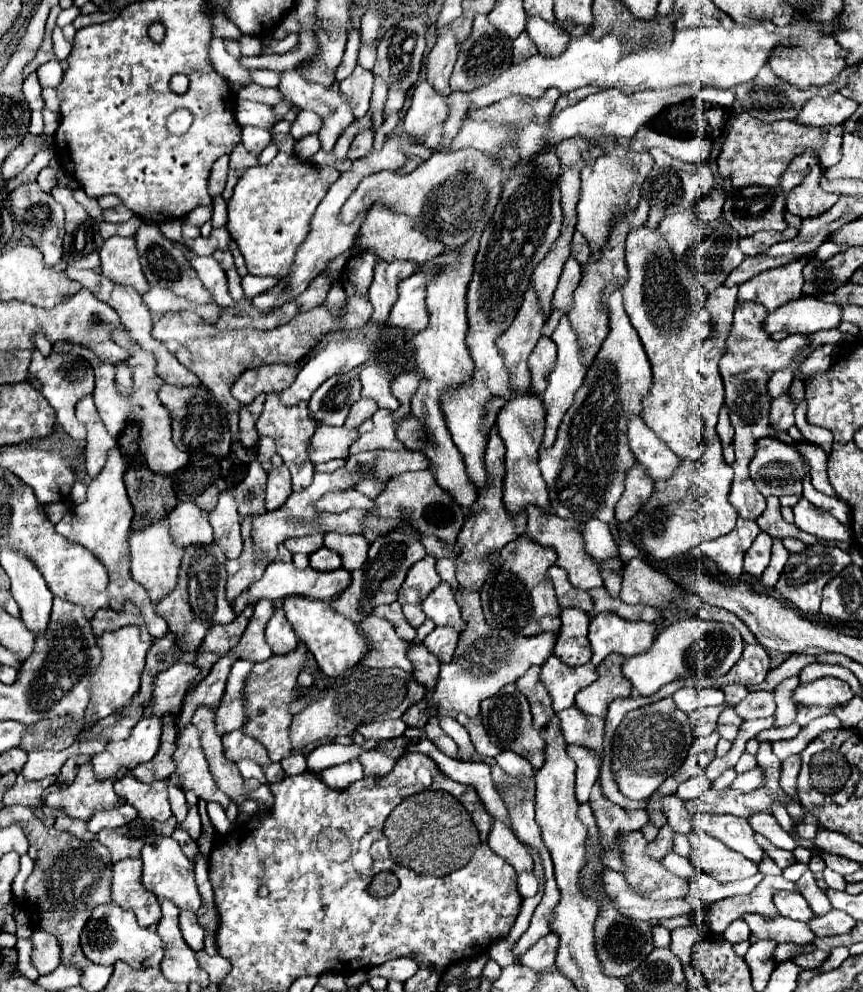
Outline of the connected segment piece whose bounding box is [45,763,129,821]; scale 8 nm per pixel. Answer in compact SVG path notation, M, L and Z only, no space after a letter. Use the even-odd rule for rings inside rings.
M83 763L79 767L79 773L75 781L61 791L49 793L45 797L45 803L49 807L59 807L67 815L73 815L77 819L91 819L93 811L97 809L107 809L107 807L117 807L119 797L113 791L113 783L127 775L129 771L121 767L113 777L109 779L97 779L93 775L93 765Z

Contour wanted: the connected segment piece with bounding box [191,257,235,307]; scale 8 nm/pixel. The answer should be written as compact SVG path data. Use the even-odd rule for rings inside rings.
M193 257L191 267L197 271L201 283L205 289L213 295L213 301L221 307L231 307L235 301L227 293L227 279L225 271L219 267L219 263L213 257Z

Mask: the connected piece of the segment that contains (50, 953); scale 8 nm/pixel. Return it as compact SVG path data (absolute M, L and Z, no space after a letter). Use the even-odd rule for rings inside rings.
M35 929L31 935L31 941L35 945L35 949L33 949L35 969L41 975L51 973L61 963L61 945L59 945L57 937L43 929Z

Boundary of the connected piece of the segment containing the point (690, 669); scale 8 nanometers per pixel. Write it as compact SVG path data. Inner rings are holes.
M699 617L677 621L665 627L653 641L647 653L633 659L625 659L623 677L631 681L633 691L641 697L657 693L663 685L677 679L703 679L703 677L723 677L741 657L743 639L733 625L717 621L701 621Z

